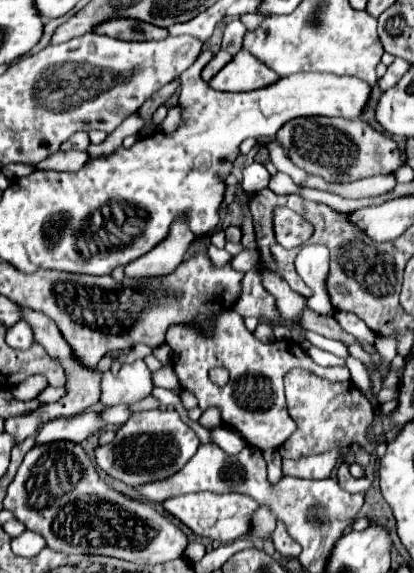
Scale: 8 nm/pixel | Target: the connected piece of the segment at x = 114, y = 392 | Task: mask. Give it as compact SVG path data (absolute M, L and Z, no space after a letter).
M144 361L124 363L116 375L112 371L104 373L100 403L104 407L120 403L136 403L148 397L152 387L154 387L152 373Z

